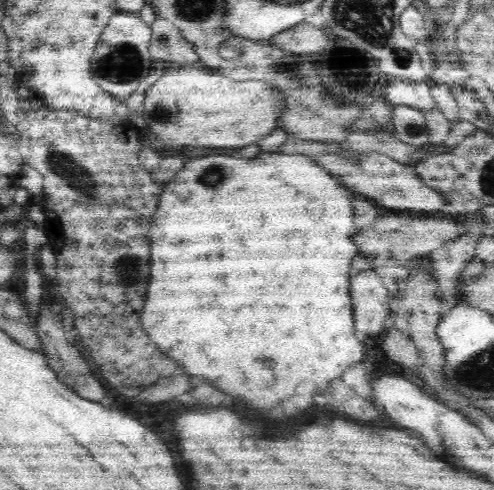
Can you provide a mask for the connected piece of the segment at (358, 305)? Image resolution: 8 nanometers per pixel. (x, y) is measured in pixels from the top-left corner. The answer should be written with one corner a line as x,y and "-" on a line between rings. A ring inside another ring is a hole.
366,270
350,276
350,294
354,304
356,338
363,341
385,331
386,319
390,317
389,296
382,277
376,270

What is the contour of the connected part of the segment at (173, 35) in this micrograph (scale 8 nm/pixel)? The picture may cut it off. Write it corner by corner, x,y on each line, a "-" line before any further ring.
158,15
150,28
152,36
148,48
152,63
164,62
167,67
169,64
199,64
195,47
181,36
174,23

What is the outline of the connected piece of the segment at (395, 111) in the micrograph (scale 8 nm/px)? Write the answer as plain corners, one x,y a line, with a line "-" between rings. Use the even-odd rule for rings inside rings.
400,104
392,109
392,135
412,146
426,146
429,130
422,112
416,108

